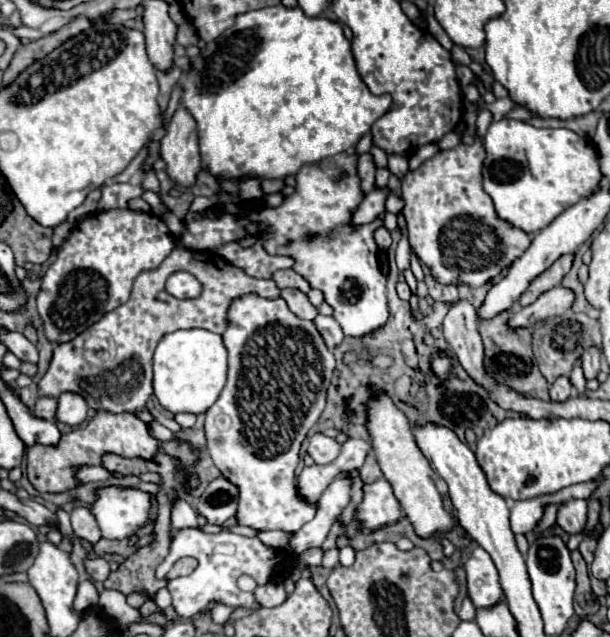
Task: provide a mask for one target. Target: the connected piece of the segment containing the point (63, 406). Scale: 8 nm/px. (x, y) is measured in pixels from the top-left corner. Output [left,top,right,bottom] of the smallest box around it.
[57,394,87,426]

